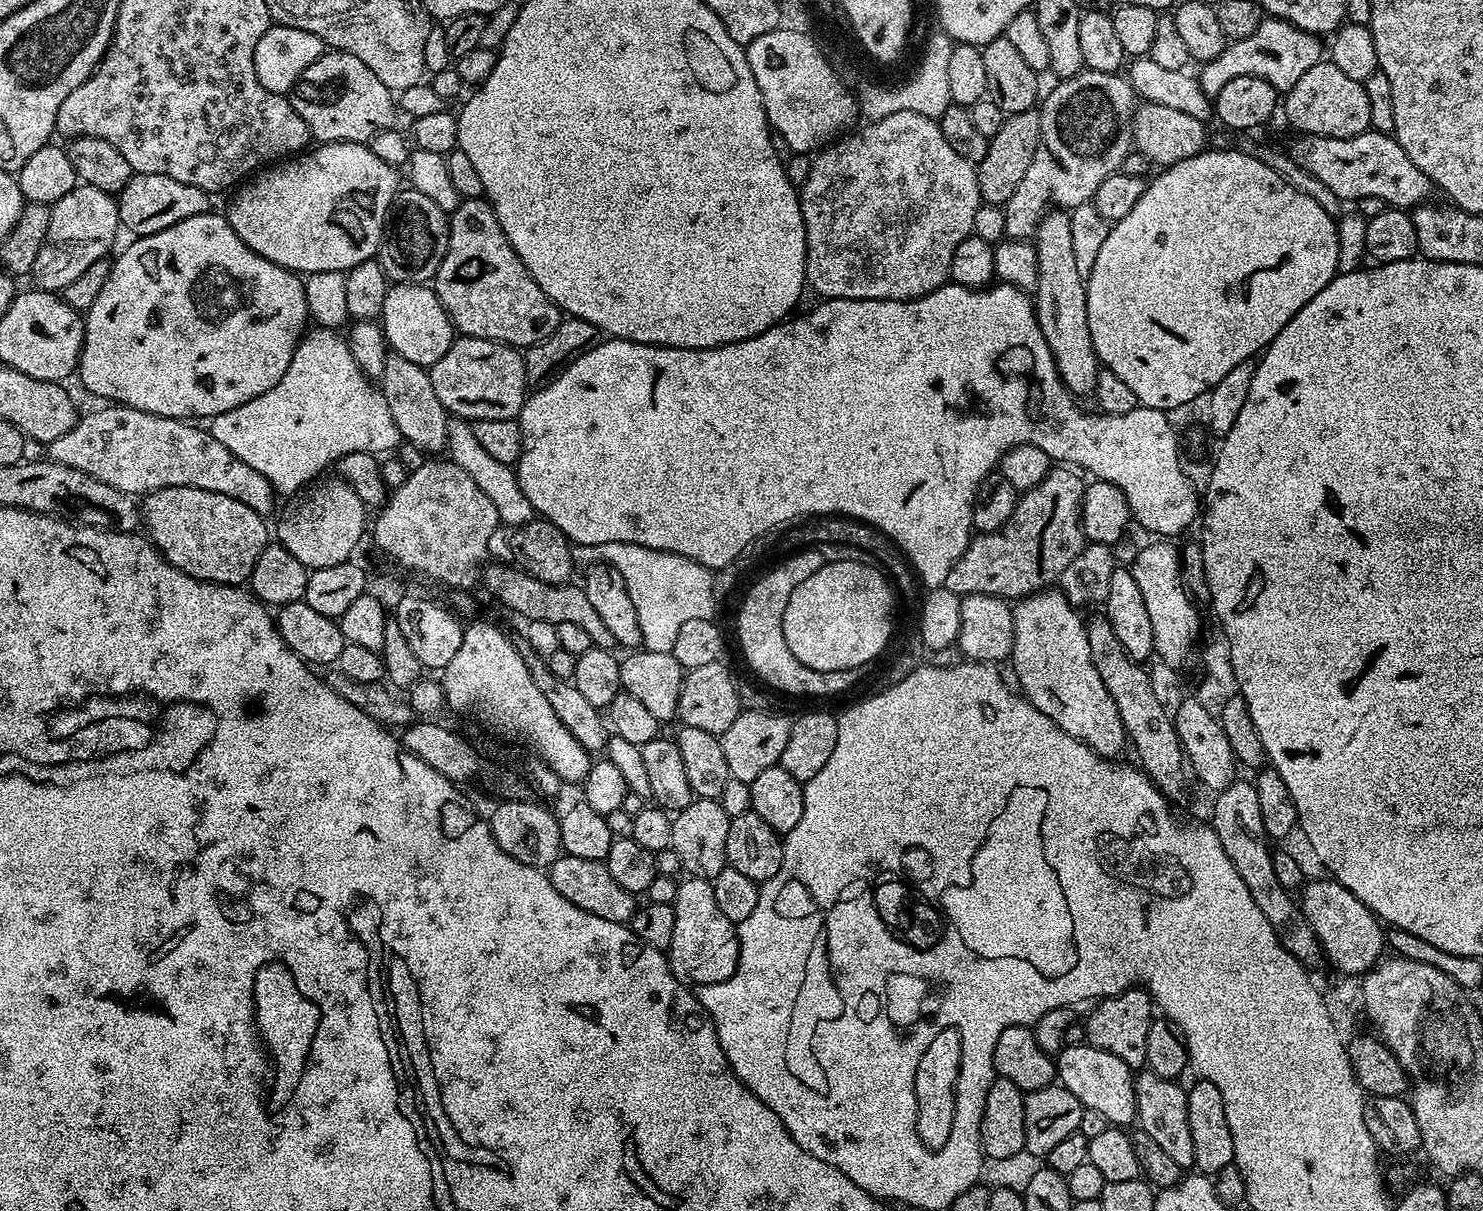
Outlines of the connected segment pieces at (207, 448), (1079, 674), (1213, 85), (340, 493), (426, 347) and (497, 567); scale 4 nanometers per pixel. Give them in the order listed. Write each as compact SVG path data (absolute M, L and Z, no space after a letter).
M119 402L104 407L108 408L88 412L85 416L83 413L76 425L62 434L62 438L54 438L54 442L47 445L47 455L59 464L82 470L82 474L90 474L90 478L98 478L98 482L106 482L106 486L114 486L114 490L129 494L147 494L157 492L159 488L190 486L198 490L210 490L214 494L226 494L226 498L234 498L242 502L242 506L250 506L250 510L261 514L268 514L275 506L278 493L271 482L258 474L258 470L250 470L242 458L234 458L234 454L230 454L230 450L226 450L226 446L222 446L222 442L218 442L211 431L204 429L203 432L187 419L175 420L169 416L150 414L146 410L129 408Z
M1041 590L1017 599L1012 608L1014 642L1010 665L1016 671L1016 680L1021 688L1019 691L1029 704L1099 756L1116 758L1126 748L1122 718L1118 718L1118 706L1114 706L1110 690L1102 686L1102 678L1098 678L1098 670L1094 670L1094 661L1090 658L1090 642L1086 642L1086 624L1083 619L1080 621L1080 616L1081 613L1073 608L1072 603L1059 590Z
M1266 18L1260 23L1258 30L1250 34L1250 38L1225 43L1224 49L1201 67L1204 69L1198 72L1200 86L1209 98L1214 98L1218 90L1222 90L1226 82L1230 82L1230 78L1253 76L1270 82L1270 86L1274 86L1277 93L1287 94L1294 82L1298 82L1298 78L1302 78L1302 74L1310 70L1310 66L1321 63L1323 56L1320 55L1323 52L1325 55L1326 48L1325 45L1324 48L1320 45L1320 40L1319 35L1303 32L1290 22Z
M332 478L329 484L319 484L297 495L296 505L277 522L276 528L274 524L275 539L286 550L290 550L290 554L294 554L294 558L298 558L298 562L302 562L302 566L309 570L349 563L353 559L352 551L360 544L360 523L364 520L364 512L366 513L366 505L362 502L362 498L358 498L358 494L354 494L354 490L350 490L350 486L346 486L343 480Z
M392 284L386 294L382 327L387 347L395 355L427 369L450 350L454 339L452 320L428 284Z
M489 563L483 569L482 584L484 580L489 594L497 596L510 611L524 616L525 621L537 620L538 622L550 622L555 625L562 622L571 622L571 624L577 625L580 629L586 630L586 634L590 634L595 647L609 650L617 647L614 634L610 634L610 630L603 625L602 618L599 617L594 610L593 604L590 603L590 598L586 598L583 587L576 585L575 588L575 583L572 582L567 584L542 582L538 578L531 576L529 572L524 571L523 568L513 566L511 563L509 563L510 565L491 564Z

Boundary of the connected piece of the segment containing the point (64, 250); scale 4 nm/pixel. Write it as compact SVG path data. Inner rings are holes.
M77 183L70 194L63 196L50 209L49 229L30 276L36 279L37 289L59 293L68 288L78 274L83 274L89 266L94 266L94 262L109 255L116 231L119 233L122 228L120 205L113 193L98 190L98 186Z

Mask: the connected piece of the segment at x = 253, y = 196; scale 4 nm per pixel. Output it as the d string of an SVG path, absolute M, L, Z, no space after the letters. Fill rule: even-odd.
M324 142L316 147L320 148L313 147L307 154L297 155L284 163L273 163L257 171L247 181L248 188L240 186L235 189L236 197L226 211L226 219L246 246L278 266L297 274L344 274L358 266L358 262L366 262L377 255L386 232L386 221L392 211L392 201L396 199L401 184L393 168L382 162L382 158L378 158L368 144Z

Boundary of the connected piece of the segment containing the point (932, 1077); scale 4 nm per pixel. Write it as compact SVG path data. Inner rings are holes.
M947 1028L930 1041L930 1046L922 1054L922 1062L918 1062L918 1070L914 1074L914 1098L916 1099L916 1133L932 1152L942 1150L946 1146L946 1138L950 1138L950 1130L954 1122L956 1109L956 1083L962 1062L962 1038L956 1028Z

